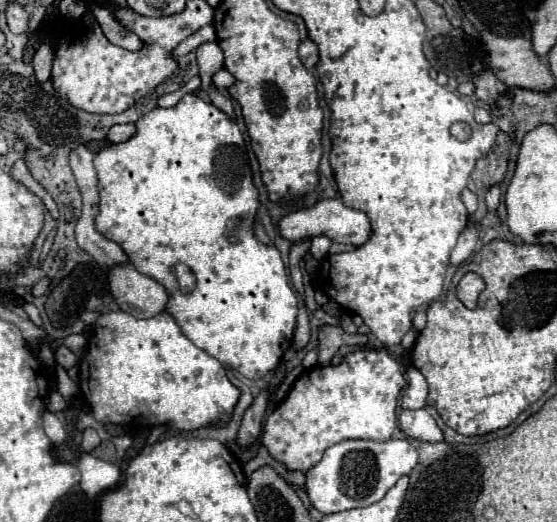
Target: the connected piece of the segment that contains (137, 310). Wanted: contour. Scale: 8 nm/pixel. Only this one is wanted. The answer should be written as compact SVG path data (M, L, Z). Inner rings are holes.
M121 263L107 273L109 295L121 311L139 319L159 315L167 303L167 291L155 279L141 275L131 263Z

